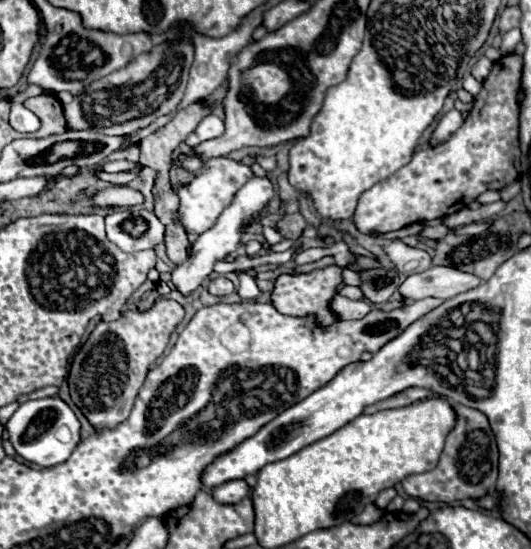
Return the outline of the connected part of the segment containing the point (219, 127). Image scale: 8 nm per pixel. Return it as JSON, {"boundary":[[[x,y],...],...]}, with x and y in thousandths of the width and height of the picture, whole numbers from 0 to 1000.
{"boundary":[[[390,208],[390,215],[382,215],[375,222],[375,230],[367,233],[367,240],[348,255],[352,266],[367,266],[382,255],[394,255],[394,251],[412,251],[424,237],[424,226],[416,215],[409,215],[405,208]]]}

